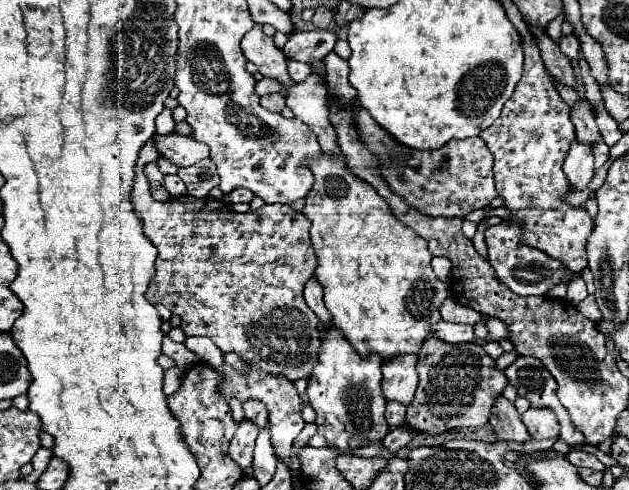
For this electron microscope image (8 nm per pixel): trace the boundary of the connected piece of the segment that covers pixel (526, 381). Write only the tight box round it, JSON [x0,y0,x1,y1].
[506,357,584,445]

